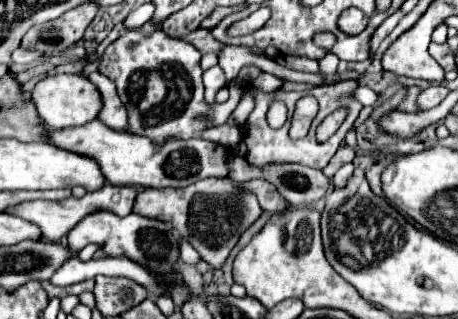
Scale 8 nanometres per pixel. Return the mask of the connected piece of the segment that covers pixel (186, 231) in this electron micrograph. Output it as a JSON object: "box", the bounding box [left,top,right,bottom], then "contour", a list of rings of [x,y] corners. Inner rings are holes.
{"box":[132,178,262,268],"contour":[[[206,178],[186,188],[146,188],[138,192],[132,212],[172,224],[214,268],[224,264],[240,234],[262,214],[256,196],[242,192],[230,178]]]}

